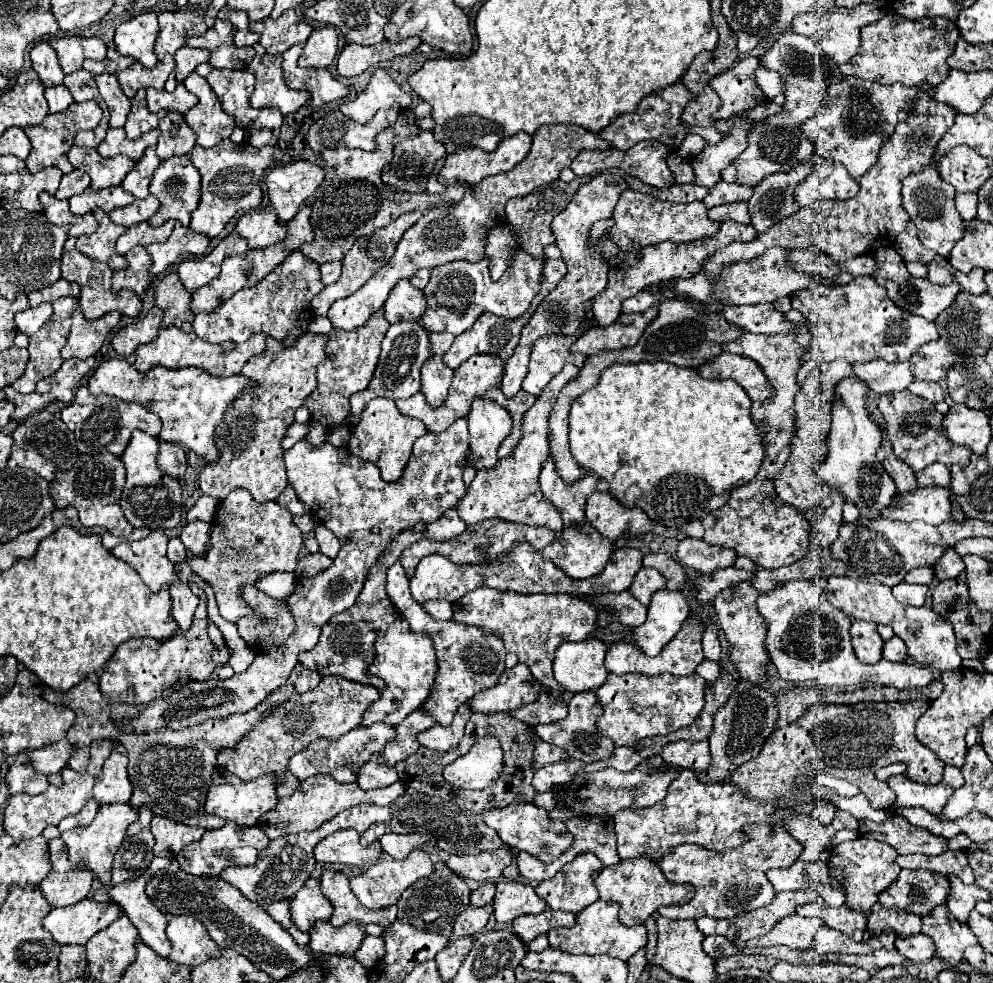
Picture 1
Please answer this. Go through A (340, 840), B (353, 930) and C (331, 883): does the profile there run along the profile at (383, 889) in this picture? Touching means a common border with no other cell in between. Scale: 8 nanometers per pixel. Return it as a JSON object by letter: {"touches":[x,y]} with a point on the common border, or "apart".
{"A":{"touches":[375,862]},"B":"apart","C":{"touches":[362,903]}}

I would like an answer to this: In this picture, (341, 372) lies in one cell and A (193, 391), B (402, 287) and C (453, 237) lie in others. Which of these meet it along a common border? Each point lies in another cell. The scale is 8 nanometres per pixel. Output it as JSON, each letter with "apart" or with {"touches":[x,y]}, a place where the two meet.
{"A":"apart","B":{"touches":[385,316]},"C":{"touches":[361,325]}}

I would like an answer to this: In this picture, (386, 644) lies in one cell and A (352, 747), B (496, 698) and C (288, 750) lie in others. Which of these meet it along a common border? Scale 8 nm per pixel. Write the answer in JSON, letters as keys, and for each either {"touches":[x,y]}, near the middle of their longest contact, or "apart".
{"A":{"touches":[378,722]},"B":"apart","C":{"touches":[369,705]}}

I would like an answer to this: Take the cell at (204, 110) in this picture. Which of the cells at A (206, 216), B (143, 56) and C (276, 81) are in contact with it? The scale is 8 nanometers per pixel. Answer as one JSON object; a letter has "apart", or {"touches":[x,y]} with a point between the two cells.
{"A":{"touches":[213,145]},"B":"apart","C":"apart"}

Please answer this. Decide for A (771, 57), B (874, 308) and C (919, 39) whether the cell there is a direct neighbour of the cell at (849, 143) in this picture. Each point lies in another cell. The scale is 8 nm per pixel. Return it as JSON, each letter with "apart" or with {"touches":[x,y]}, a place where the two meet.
{"A":{"touches":[831,85]},"B":"apart","C":{"touches":[887,84]}}

